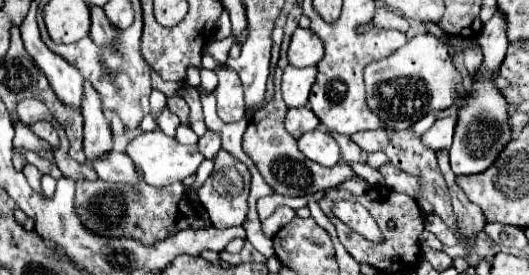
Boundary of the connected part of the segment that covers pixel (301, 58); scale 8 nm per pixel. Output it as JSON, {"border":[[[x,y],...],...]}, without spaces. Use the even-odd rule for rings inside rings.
{"border":[[[298,27],[288,47],[288,63],[294,67],[308,67],[318,65],[322,57],[324,57],[322,41],[310,29]]]}

